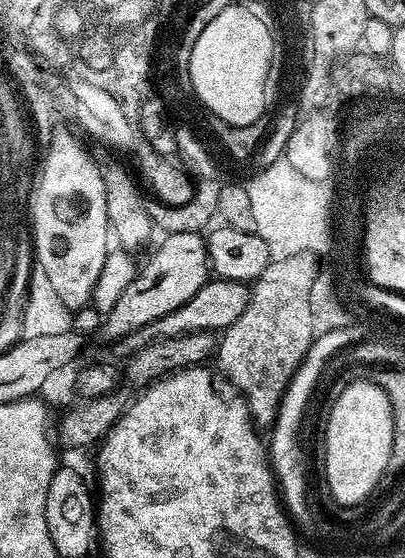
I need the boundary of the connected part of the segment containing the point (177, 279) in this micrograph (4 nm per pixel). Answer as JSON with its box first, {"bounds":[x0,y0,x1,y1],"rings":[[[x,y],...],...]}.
{"bounds":[101,233,209,343],"rings":[[[169,233],[155,249],[155,254],[136,272],[135,277],[125,287],[121,299],[103,318],[101,337],[108,343],[120,341],[125,335],[146,325],[152,325],[161,315],[177,311],[181,303],[193,299],[197,291],[209,279],[207,242],[199,233]]]}

